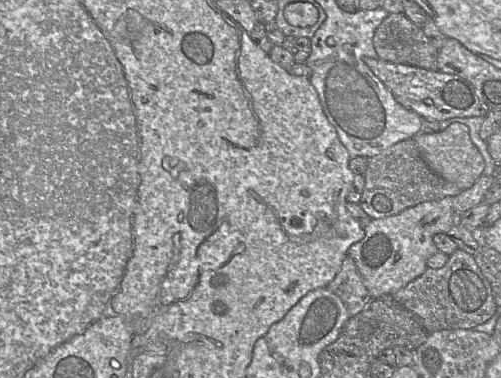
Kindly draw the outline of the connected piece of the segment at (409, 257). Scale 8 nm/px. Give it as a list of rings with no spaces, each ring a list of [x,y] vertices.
[[[453,197],[425,201],[397,215],[372,219],[364,228],[364,238],[351,245],[347,255],[354,260],[372,299],[393,294],[425,272],[427,260],[439,251],[433,237],[456,224]]]

